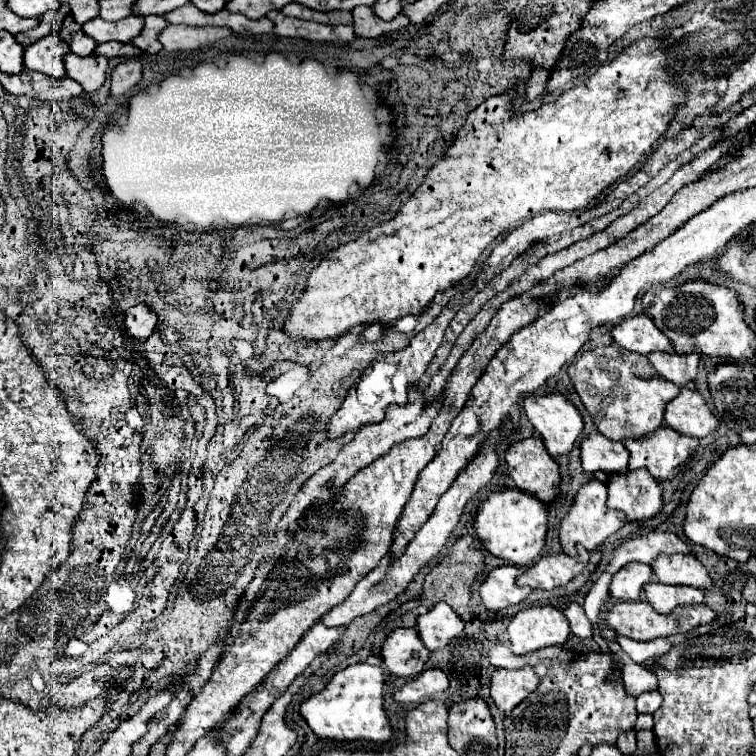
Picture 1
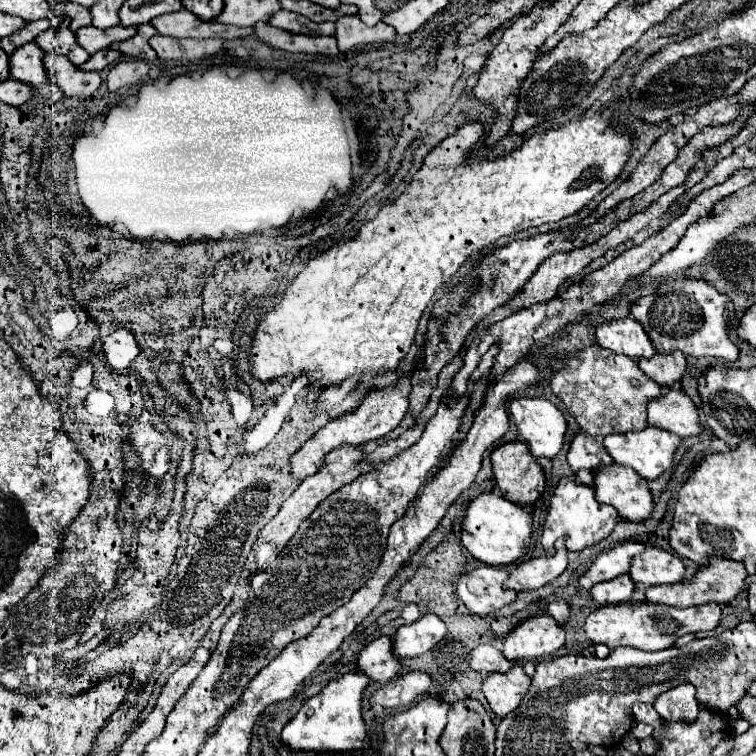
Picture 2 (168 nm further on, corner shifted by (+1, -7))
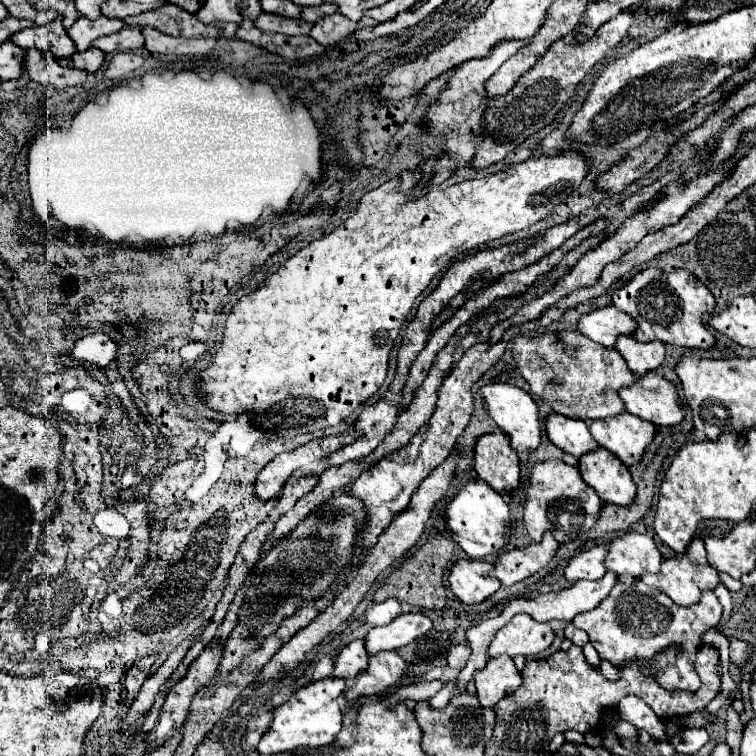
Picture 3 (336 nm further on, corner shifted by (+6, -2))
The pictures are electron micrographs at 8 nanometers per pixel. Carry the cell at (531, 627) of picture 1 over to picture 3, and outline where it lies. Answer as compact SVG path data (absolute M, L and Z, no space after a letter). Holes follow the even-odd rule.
M516 615L508 625L504 625L494 641L490 643L488 655L498 657L498 655L538 655L550 643L554 641L554 631L550 623L540 623L536 619L530 619L530 615Z

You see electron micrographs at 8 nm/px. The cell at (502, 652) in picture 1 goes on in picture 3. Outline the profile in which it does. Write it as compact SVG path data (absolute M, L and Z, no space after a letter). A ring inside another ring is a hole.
M460 643L460 645L452 647L450 653L448 653L448 665L454 667L454 669L462 669L462 667L466 665L470 653L472 653L472 651L470 651L470 647L468 647L466 643Z

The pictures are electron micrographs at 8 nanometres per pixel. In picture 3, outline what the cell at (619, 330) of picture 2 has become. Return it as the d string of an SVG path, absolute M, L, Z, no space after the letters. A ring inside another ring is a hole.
M608 305L582 315L578 321L578 331L604 347L616 347L618 337L632 337L636 333L636 323L630 315L618 311L614 305Z

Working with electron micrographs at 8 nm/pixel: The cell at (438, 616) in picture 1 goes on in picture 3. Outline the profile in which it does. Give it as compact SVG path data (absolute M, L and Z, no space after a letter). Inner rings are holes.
M404 613L384 627L374 627L366 635L366 651L376 655L380 651L396 651L432 629L432 621L422 613Z

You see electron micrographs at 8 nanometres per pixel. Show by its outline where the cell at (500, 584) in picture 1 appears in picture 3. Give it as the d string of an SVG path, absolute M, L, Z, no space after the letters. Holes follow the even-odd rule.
M474 559L456 561L448 577L452 593L466 605L478 605L486 601L500 589L498 579L490 575L492 569L494 565L488 561L474 561Z

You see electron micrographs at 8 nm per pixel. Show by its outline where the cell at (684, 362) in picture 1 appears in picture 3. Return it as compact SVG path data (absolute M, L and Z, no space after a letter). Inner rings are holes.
M634 337L618 339L616 349L626 359L628 367L640 377L650 373L650 371L656 371L664 363L664 357L666 357L666 345L664 343L658 343L658 341L640 343Z

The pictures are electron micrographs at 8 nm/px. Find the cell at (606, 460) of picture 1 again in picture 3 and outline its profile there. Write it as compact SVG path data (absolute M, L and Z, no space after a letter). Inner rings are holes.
M558 413L546 419L546 433L556 447L568 455L574 455L576 459L598 449L598 443L592 439L590 429L584 421L562 417Z

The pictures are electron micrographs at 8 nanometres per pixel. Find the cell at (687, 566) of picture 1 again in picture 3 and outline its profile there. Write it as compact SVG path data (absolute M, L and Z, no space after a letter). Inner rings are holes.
M626 533L610 541L606 555L606 567L618 575L628 573L640 579L644 573L658 573L662 565L662 553L648 535Z

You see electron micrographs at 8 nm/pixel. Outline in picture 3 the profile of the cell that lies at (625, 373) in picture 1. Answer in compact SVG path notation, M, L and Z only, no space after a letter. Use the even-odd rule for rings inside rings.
M578 331L544 333L540 337L518 335L512 343L512 355L514 355L514 361L516 361L522 377L530 383L530 389L534 395L544 399L556 413L572 417L572 419L582 419L586 423L622 415L626 411L626 407L624 407L624 401L620 399L618 391L622 387L628 387L638 381L638 377L626 367L626 361L622 359L622 355L618 351L614 351L612 347L598 345L598 343L586 339Z

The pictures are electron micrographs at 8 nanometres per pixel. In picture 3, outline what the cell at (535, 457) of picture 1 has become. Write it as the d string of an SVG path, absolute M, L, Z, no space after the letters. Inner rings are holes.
M502 431L484 435L476 443L474 469L494 491L510 493L520 485L520 459Z

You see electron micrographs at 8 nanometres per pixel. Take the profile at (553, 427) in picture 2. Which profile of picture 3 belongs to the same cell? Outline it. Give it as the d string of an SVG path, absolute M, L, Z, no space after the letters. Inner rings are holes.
M494 383L494 385L484 385L480 389L486 401L486 411L488 415L498 423L498 427L510 437L510 445L516 447L526 447L526 449L536 449L542 443L542 419L540 419L540 409L538 403L532 399L530 393L516 385L508 383Z

